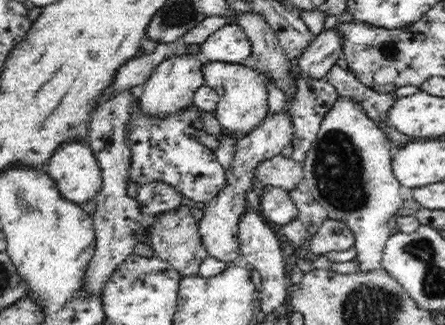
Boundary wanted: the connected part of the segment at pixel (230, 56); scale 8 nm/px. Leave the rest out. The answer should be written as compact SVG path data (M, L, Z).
M239 25L216 30L199 47L211 63L244 64L250 56L249 39Z

